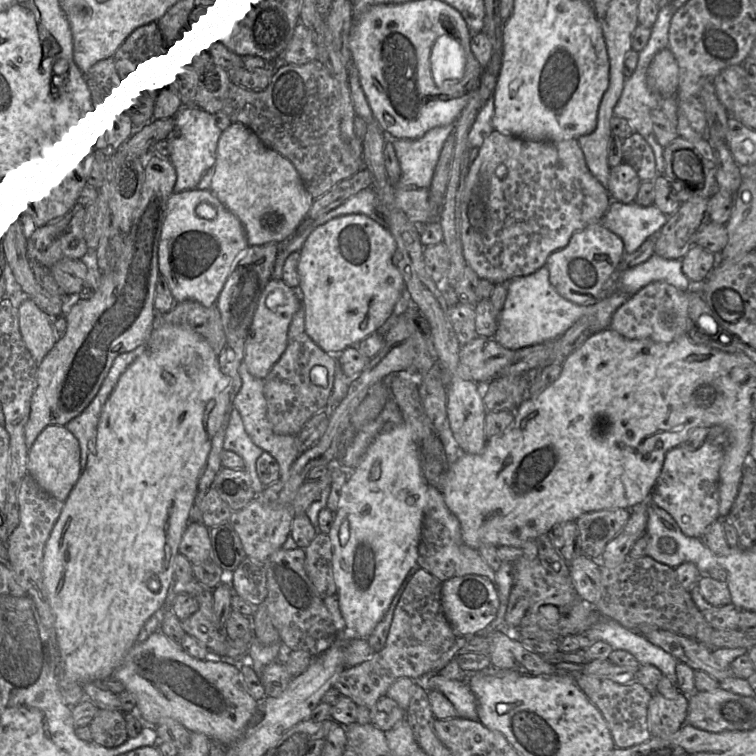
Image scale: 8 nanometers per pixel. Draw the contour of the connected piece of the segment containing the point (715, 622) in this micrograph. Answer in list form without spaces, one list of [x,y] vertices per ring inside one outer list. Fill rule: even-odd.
[[[697,585],[690,589],[693,602],[707,622],[717,630],[737,630],[741,609],[730,603],[723,606],[713,606],[701,595]]]

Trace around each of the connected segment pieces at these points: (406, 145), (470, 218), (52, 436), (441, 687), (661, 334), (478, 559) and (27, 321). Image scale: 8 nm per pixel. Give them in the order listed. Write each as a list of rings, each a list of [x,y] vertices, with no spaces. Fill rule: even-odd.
[[[454,124],[446,126],[435,127],[429,130],[425,135],[416,140],[410,139],[395,139],[385,134],[386,141],[390,141],[393,144],[397,159],[401,168],[401,177],[397,184],[394,185],[394,194],[396,205],[403,210],[409,220],[418,225],[425,225],[430,222],[439,222],[439,208],[432,208],[429,203],[429,188],[432,182],[434,171],[438,163],[442,148],[445,141],[451,133],[454,131]]]
[[[494,130],[471,163],[461,199],[460,233],[466,265],[494,285],[531,275],[545,266],[553,252],[566,247],[574,233],[601,222],[612,201],[608,189],[588,169],[578,140],[531,141]]]
[[[49,425],[29,449],[27,470],[48,494],[65,502],[80,477],[80,445],[66,426]]]
[[[436,674],[415,682],[423,682],[428,691],[438,690],[443,693],[456,709],[458,718],[478,720],[476,697],[467,680],[451,680]]]
[[[655,281],[623,304],[612,316],[609,328],[627,339],[651,339],[656,342],[671,342],[690,330],[690,292],[664,282]]]
[[[428,485],[427,504],[424,509],[417,564],[439,581],[469,574],[488,578],[495,584],[496,572],[484,561],[479,551],[467,546],[462,538],[458,518],[448,509],[440,490]]]
[[[21,289],[7,295],[16,301],[21,336],[39,365],[56,343],[52,319]]]

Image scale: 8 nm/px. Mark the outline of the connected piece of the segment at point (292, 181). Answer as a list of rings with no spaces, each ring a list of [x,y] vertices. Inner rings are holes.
[[[230,121],[217,142],[210,190],[242,223],[248,245],[281,243],[290,239],[308,214],[313,197],[285,157],[267,148],[248,127]]]

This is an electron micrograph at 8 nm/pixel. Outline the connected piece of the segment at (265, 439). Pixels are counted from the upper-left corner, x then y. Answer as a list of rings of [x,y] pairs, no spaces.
[[[244,361],[239,365],[241,387],[232,405],[239,411],[244,428],[255,445],[273,456],[279,466],[281,479],[287,478],[287,473],[297,457],[303,452],[297,436],[274,433],[267,418],[267,402],[264,396],[264,380],[249,373]]]

